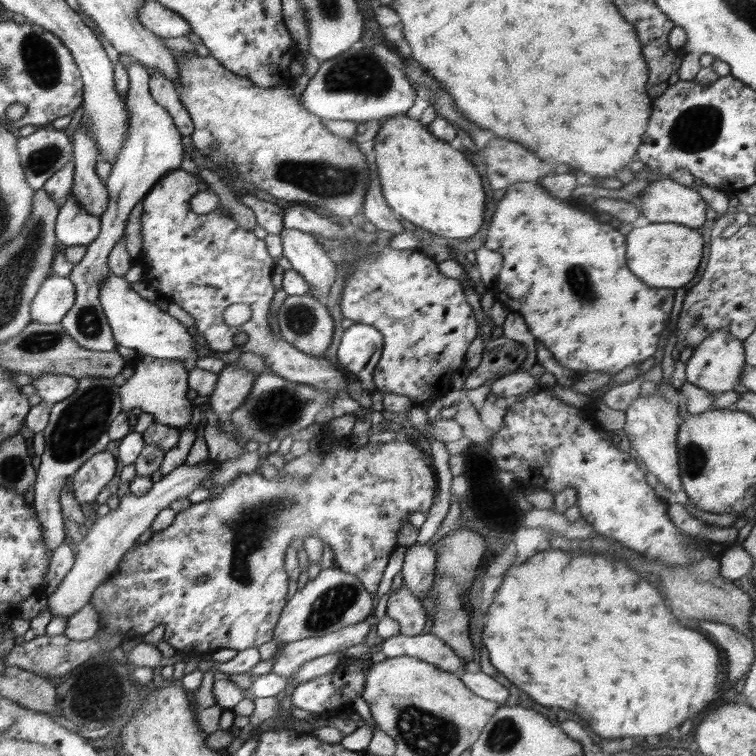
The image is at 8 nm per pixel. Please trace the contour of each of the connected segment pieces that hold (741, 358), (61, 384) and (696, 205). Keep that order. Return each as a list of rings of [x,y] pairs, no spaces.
[[[716,330],[693,350],[686,363],[686,381],[712,394],[722,395],[734,391],[741,384],[742,370],[746,364],[742,341],[732,338],[726,330]]]
[[[40,374],[40,377],[34,378],[30,385],[36,387],[37,395],[51,406],[73,397],[79,389],[78,380],[68,374]]]
[[[671,178],[653,182],[639,194],[639,209],[651,223],[676,223],[698,230],[702,226],[708,226],[707,207],[696,188],[678,184]]]

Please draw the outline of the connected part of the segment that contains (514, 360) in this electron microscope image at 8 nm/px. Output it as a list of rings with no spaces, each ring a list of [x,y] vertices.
[[[504,335],[486,342],[479,366],[470,372],[461,390],[474,390],[495,376],[500,378],[521,370],[526,355],[528,350],[524,346]]]

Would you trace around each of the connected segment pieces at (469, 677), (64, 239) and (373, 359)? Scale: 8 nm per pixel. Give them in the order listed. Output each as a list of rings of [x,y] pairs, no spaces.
[[[470,668],[466,672],[461,672],[460,680],[474,694],[497,702],[500,706],[504,705],[506,700],[508,700],[508,696],[510,696],[508,688],[504,688],[492,676],[484,674],[484,672],[476,668]]]
[[[72,195],[62,204],[59,220],[56,221],[56,234],[62,247],[88,246],[98,240],[102,232],[102,219],[84,210]]]
[[[355,323],[345,330],[337,350],[338,362],[370,395],[377,391],[372,374],[380,360],[383,342],[382,333],[375,326]]]

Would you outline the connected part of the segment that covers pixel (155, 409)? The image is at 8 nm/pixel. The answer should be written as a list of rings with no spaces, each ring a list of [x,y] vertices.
[[[139,353],[133,364],[134,373],[118,390],[121,401],[121,413],[144,412],[154,416],[154,421],[165,426],[174,426],[182,430],[190,421],[193,404],[187,398],[188,371],[180,361],[150,357]]]

